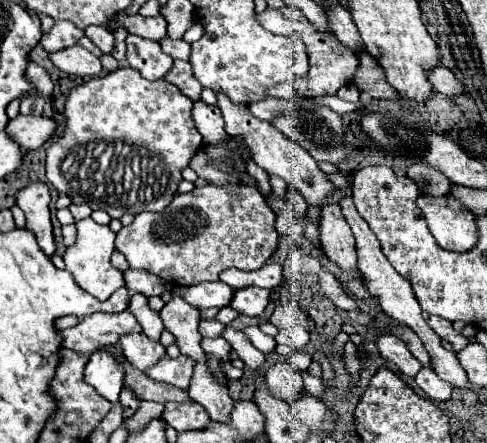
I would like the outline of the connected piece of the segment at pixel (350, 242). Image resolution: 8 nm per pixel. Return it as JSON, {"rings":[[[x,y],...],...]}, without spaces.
{"rings":[[[328,203],[320,211],[320,243],[328,259],[342,269],[356,269],[356,243],[354,235],[342,217],[338,203]]]}

